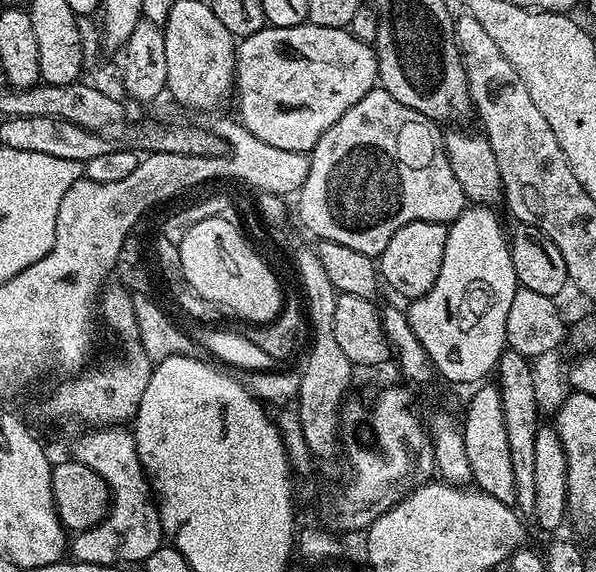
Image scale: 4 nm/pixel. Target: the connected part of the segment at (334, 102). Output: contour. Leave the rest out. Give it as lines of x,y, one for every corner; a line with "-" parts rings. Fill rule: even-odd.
311,24
294,27
265,25
264,29
239,39
236,47
234,102
240,122
249,135
274,145
307,155
318,140
362,96
377,85
376,51
371,45
353,36
351,29
318,28

